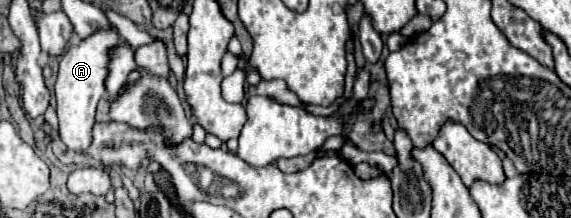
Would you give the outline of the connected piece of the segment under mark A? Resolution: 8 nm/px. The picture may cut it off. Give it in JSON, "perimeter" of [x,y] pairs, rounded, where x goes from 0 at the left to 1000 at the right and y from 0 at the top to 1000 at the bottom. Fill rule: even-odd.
{"perimeter":[[[201,133],[166,151],[145,179],[135,216],[121,216],[103,289],[103,353],[96,381],[100,436],[100,537],[103,537],[103,619],[107,647],[131,702],[149,711],[163,647],[163,573],[166,573],[166,509],[170,472],[187,436],[180,408],[180,372],[187,353],[187,261],[191,234],[208,206],[212,170]]]}

